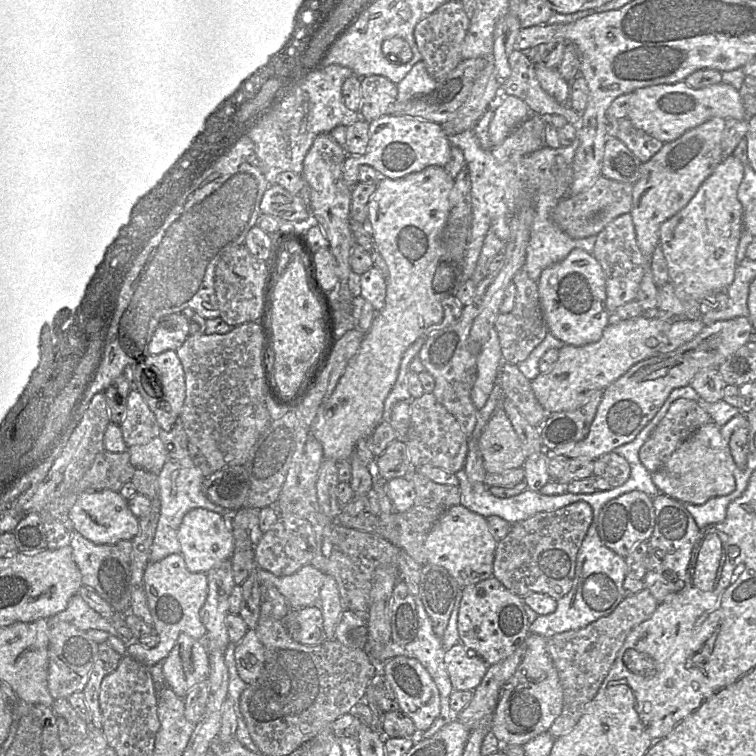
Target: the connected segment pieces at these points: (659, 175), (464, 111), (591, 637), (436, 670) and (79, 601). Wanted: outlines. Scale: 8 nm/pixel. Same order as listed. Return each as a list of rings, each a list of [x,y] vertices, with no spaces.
[[[712,118],[701,125],[686,131],[663,147],[640,167],[640,177],[634,183],[631,217],[634,223],[636,241],[647,259],[647,269],[640,283],[636,301],[644,310],[644,316],[659,316],[658,288],[652,274],[652,256],[659,245],[659,229],[663,222],[674,216],[694,197],[701,184],[723,160],[722,134],[725,119]]]
[[[492,58],[487,59],[485,68],[475,80],[471,92],[458,109],[454,118],[442,124],[442,129],[447,136],[472,130],[488,109],[495,108],[495,102],[500,101],[502,83],[496,76]]]
[[[643,588],[635,595],[625,597],[609,615],[579,630],[565,631],[546,639],[546,649],[563,690],[562,712],[548,731],[554,739],[566,735],[576,726],[585,707],[595,697],[609,673],[627,635],[653,614],[658,603],[650,591]]]
[[[416,598],[416,610],[418,615],[418,631],[415,639],[406,645],[398,645],[390,640],[387,644],[383,646],[381,651],[377,654],[376,657],[376,666],[377,672],[378,668],[382,667],[387,661],[396,657],[396,656],[406,656],[409,658],[417,659],[422,666],[428,671],[430,676],[432,677],[433,681],[435,682],[439,694],[440,694],[440,706],[441,711],[439,716],[435,719],[432,725],[425,731],[417,731],[415,732],[414,736],[411,738],[413,739],[414,743],[422,740],[427,739],[433,736],[436,732],[438,732],[443,726],[448,724],[451,720],[455,719],[453,711],[450,708],[450,695],[454,688],[452,687],[449,674],[444,663],[444,654],[445,650],[442,646],[442,638],[438,637],[435,632],[433,631],[433,626],[430,617],[428,616],[423,603],[420,598]]]
[[[78,594],[69,600],[65,610],[55,614],[52,618],[69,622],[83,631],[98,629],[112,636],[119,636],[108,618],[92,609]]]

